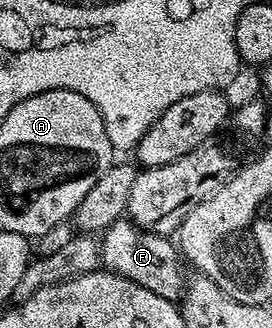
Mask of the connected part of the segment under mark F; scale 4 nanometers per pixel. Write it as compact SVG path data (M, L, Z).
M130 218L113 222L111 227L102 233L99 259L106 271L129 282L137 282L137 286L145 286L145 290L153 290L153 294L161 298L175 302L183 295L185 264L178 247L168 237L158 236L155 232L146 232L144 228L137 227Z

